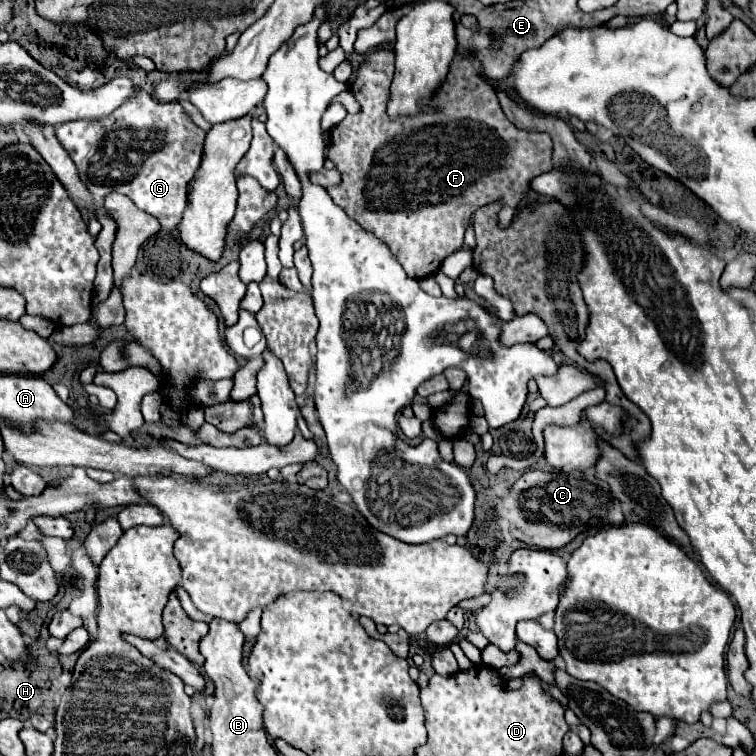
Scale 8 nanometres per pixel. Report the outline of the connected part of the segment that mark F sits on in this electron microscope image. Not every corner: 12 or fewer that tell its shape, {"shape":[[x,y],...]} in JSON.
{"shape":[[473,53],[413,117],[363,59],[327,193],[425,279],[479,207],[511,223],[553,169]]}

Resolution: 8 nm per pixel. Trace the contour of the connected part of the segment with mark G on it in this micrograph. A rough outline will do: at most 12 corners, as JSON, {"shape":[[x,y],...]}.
{"shape":[[135,97],[63,123],[95,199],[117,191],[179,225],[205,131]]}

